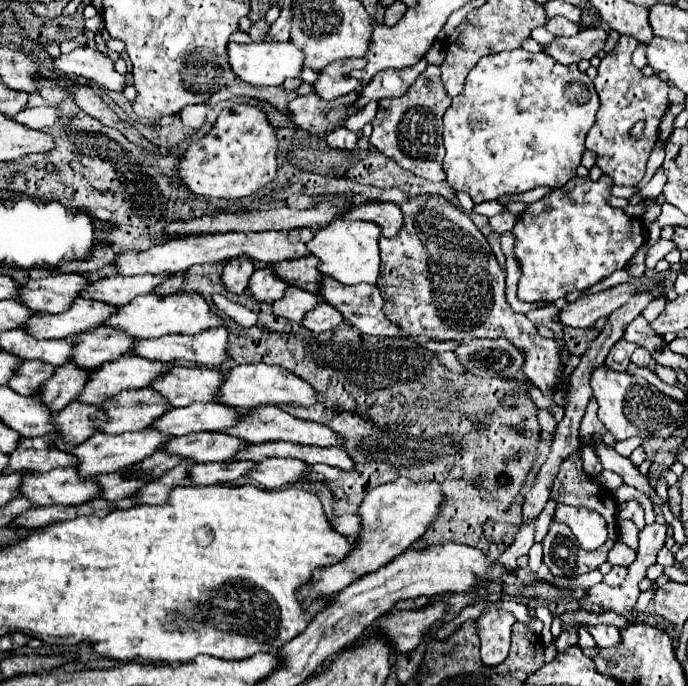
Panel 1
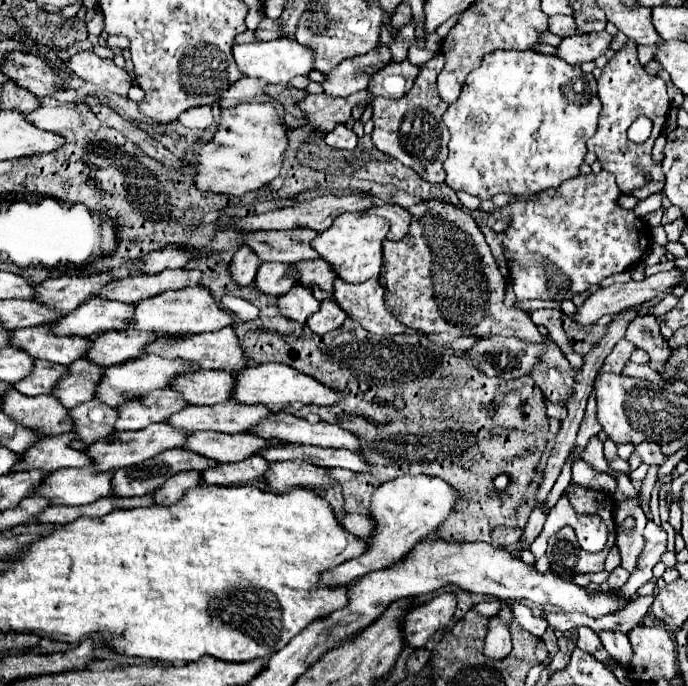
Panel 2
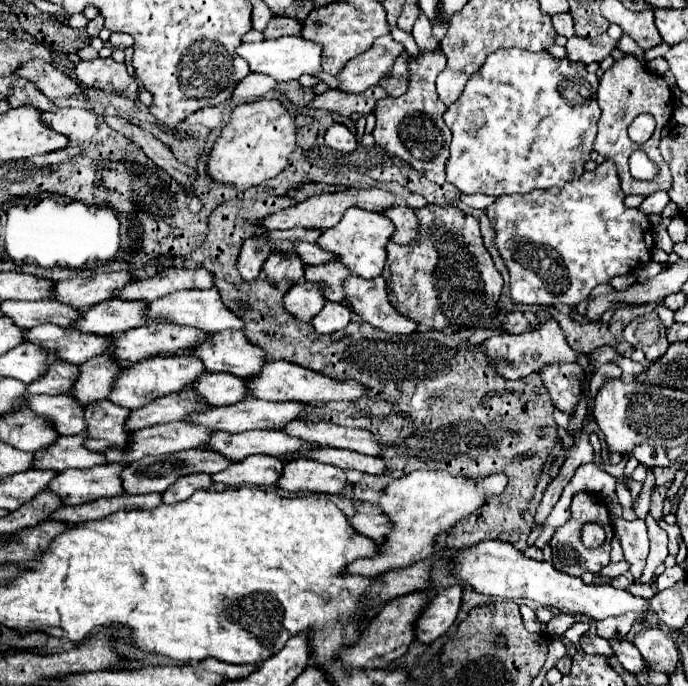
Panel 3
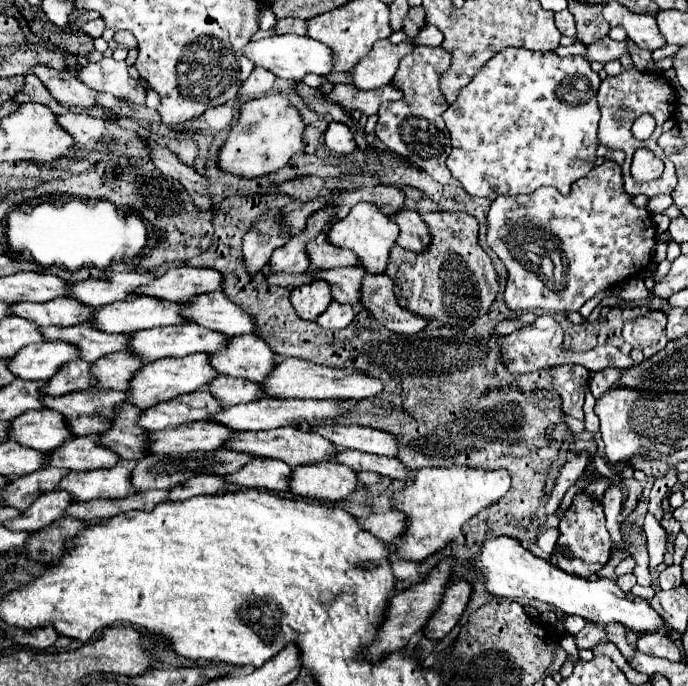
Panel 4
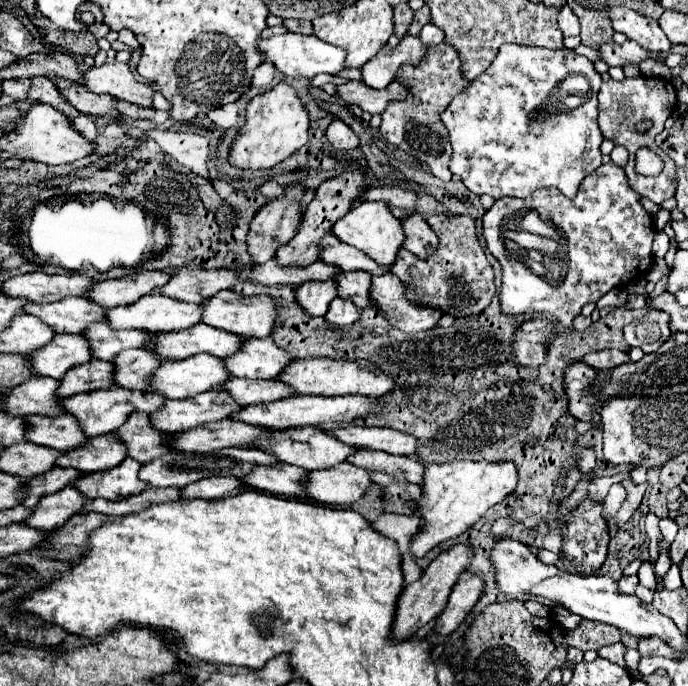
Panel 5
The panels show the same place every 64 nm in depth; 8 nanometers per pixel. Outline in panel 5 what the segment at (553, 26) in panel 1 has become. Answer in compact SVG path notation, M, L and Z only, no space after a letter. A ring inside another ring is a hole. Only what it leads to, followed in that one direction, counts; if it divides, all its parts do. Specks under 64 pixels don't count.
M564 6L560 10L560 14L558 14L558 26L560 26L560 30L562 30L564 36L578 36L578 32L580 32L580 22L576 20L576 14L568 6Z

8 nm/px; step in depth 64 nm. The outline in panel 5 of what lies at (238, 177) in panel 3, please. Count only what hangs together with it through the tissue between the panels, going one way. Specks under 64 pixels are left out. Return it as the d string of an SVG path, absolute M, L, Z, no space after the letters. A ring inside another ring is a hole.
M278 84L274 90L264 92L248 102L246 122L238 128L236 140L228 152L228 162L242 170L274 168L308 142L308 126L308 112L298 100L294 88L288 84Z

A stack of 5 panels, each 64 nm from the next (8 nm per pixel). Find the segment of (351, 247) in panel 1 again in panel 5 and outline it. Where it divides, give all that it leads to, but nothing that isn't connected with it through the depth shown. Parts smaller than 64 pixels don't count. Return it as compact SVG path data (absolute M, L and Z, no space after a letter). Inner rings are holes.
M360 202L354 206L344 218L340 218L332 226L332 234L358 250L362 250L368 258L372 258L378 266L388 266L396 260L398 248L402 248L404 242L404 232L402 232L402 222L392 216L390 208L386 208L384 202Z

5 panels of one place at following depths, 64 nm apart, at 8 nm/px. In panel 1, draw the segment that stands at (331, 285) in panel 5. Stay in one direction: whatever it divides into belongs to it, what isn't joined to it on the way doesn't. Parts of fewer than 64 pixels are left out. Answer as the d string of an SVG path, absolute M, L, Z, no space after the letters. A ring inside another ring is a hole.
M288 286L284 292L284 298L276 300L272 304L272 310L276 316L282 316L286 320L300 324L304 318L304 312L308 312L308 308L314 308L316 304L318 304L316 294L296 288L296 286Z

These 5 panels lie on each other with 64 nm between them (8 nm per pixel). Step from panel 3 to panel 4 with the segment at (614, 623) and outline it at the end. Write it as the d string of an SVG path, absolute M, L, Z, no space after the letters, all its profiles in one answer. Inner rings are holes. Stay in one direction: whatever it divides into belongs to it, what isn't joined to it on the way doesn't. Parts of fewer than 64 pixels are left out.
M606 624L604 630L606 630L606 636L608 636L608 642L616 644L618 650L626 659L632 658L635 648L630 647L626 640L626 626L622 626L622 624Z

